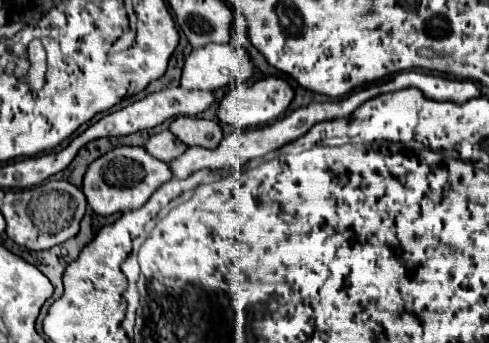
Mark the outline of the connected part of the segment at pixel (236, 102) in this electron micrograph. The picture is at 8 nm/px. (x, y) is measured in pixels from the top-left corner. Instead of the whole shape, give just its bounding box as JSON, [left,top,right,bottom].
[217,77,293,129]

